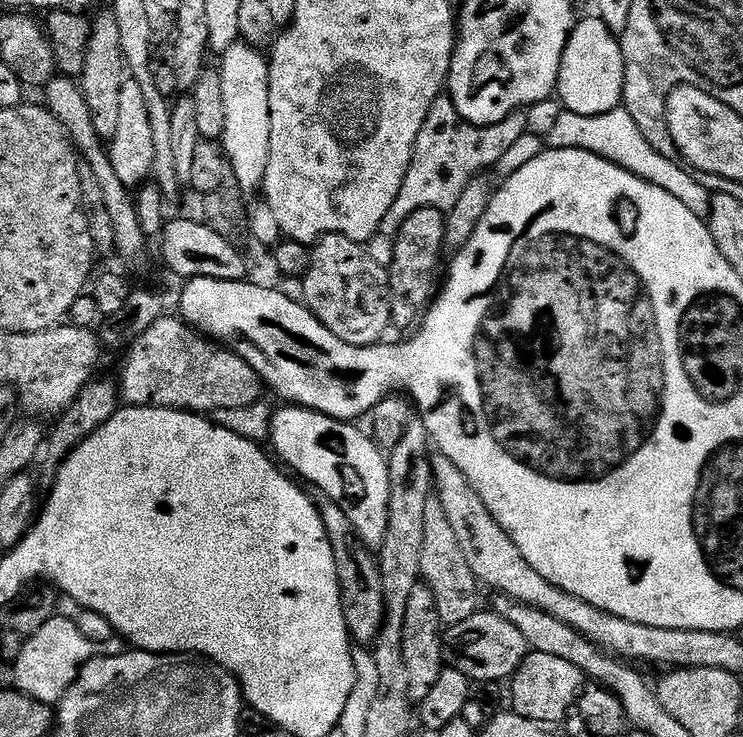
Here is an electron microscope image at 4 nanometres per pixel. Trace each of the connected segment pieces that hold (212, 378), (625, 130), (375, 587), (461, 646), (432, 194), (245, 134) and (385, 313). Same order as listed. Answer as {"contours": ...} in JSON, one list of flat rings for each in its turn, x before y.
{"contours":[[[165,314,129,344,123,353,124,365,120,368,118,391,125,405,133,408,169,408,179,412,215,414,218,410,238,410,261,403,266,385,260,375,237,352,231,352,223,344,199,333,184,323,183,319]],[[624,107,610,110,606,114,587,116,586,114,574,114,573,112,557,111,556,121,546,131,546,144,548,148,573,148,574,150,586,150,590,154,600,156,604,160,616,164,622,170,666,190,666,194,674,194,690,214,704,218,707,217,712,196,706,190,706,186,698,183,695,175,683,163,662,158,646,137,642,130,638,130,638,122,630,118,630,114]],[[308,484,306,491,322,518,326,538,334,550,334,566,338,570,342,614,346,618,349,637,360,646,375,645,376,636,384,621,382,574,377,553,364,545,358,530,354,530,354,522,350,522,346,510,342,510,342,506,338,506,338,502,334,502,334,498,326,494,326,490,318,490,318,486]],[[478,610,464,622,451,625,443,635,445,665,458,670,474,684,509,679,530,651,524,634,512,622,493,610,484,611]],[[439,96,434,106,430,106,430,114,426,114,422,130,418,130,418,142,414,142,406,182,402,182,402,190,394,206,390,206,390,214,382,218,379,235,395,238,402,222,406,222,406,218,419,208,437,208,439,212,449,213,471,180,495,169,502,154,506,154,506,150,510,150,518,138,530,131,530,124,524,116,527,115,523,111,512,112,502,122,479,128,458,114,451,96]],[[237,42,219,57,218,71,222,78,222,95,226,101,226,130,222,137,235,187,246,194,259,193,266,178,266,162,270,158,270,86,268,60,258,48]],[[338,234,320,237,311,249,312,261,302,278,302,300,330,334,338,334,338,338,347,344,367,348,381,343,385,339,384,331,392,324,392,291,388,285,388,268,380,265,364,248,367,247,361,241]]]}

